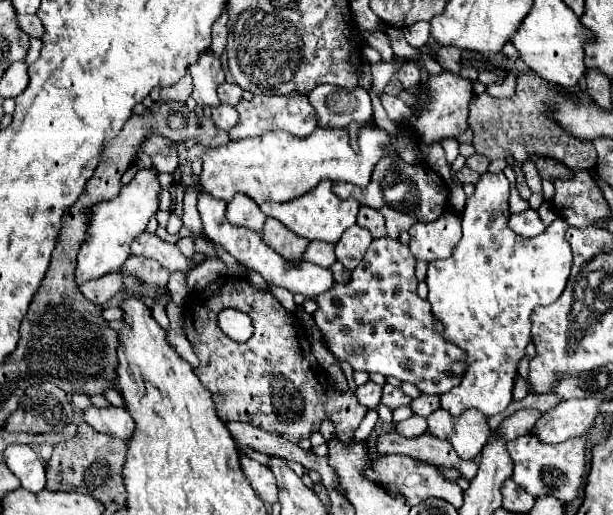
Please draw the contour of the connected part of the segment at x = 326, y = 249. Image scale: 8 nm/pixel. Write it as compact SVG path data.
M311 241L307 251L303 253L303 257L299 261L287 261L287 267L297 267L305 261L321 265L321 267L331 267L337 261L335 259L335 247L329 243L323 243L323 241Z

